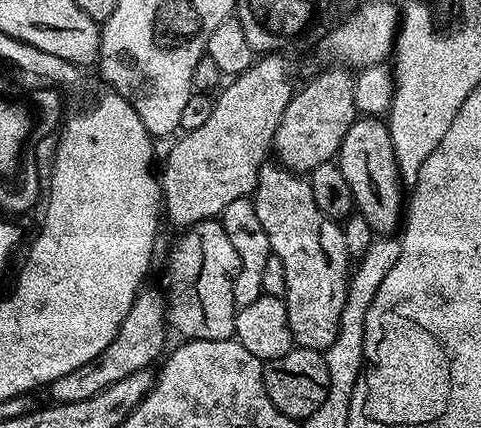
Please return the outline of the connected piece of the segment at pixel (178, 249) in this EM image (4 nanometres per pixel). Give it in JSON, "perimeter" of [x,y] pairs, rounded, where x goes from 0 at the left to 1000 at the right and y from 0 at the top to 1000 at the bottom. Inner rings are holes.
{"perimeter":[[[457,512],[424,514],[403,523],[399,533],[378,540],[351,598],[351,619],[343,626],[343,717],[347,757],[385,794],[480,794],[489,785],[489,743],[493,708],[484,703],[484,652],[497,631],[497,593],[489,593],[489,575],[480,575],[480,556],[472,556],[472,537],[464,537]]]}

